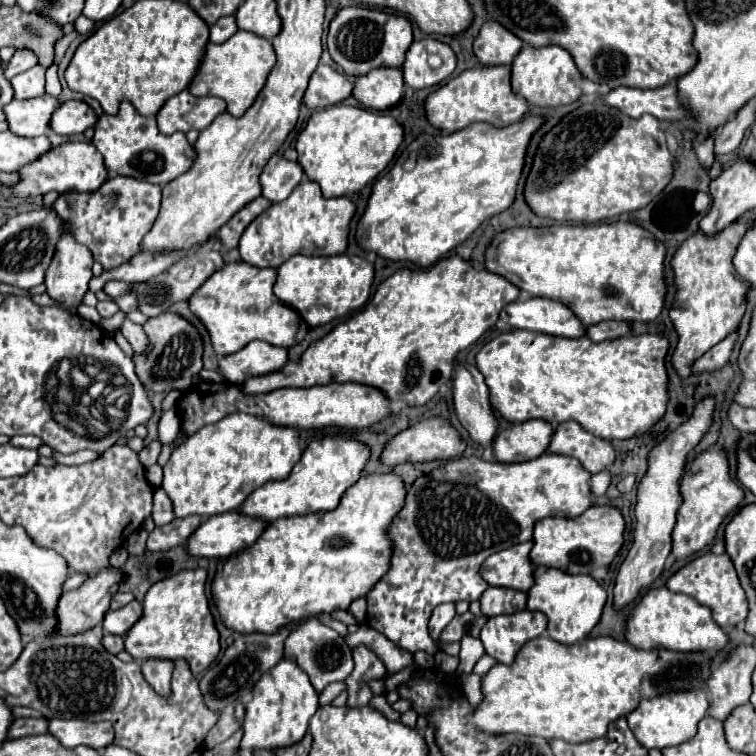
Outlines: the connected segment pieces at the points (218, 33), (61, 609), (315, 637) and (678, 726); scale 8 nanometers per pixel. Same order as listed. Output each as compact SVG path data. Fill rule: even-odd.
M224 16L214 26L210 26L210 42L214 42L214 44L226 42L232 34L236 34L236 30L238 30L236 18L234 16Z
M104 568L94 578L86 578L86 582L80 588L64 592L60 596L60 604L56 604L56 618L60 618L60 628L56 628L56 634L58 636L80 634L80 632L86 632L94 626L98 626L104 620L104 614L108 612L110 598L112 598L112 594L116 594L120 578L122 578L120 570Z
M316 618L298 624L288 634L288 638L286 638L286 656L294 658L298 662L298 666L310 676L310 682L316 688L316 692L322 692L330 682L346 680L346 676L354 668L352 650L348 648L348 644L332 628L328 628L326 624L322 624Z
M688 688L688 692L668 692L664 696L656 696L654 700L642 700L636 712L630 712L628 726L642 746L650 748L666 748L688 742L696 734L696 724L706 716L708 696L704 688Z

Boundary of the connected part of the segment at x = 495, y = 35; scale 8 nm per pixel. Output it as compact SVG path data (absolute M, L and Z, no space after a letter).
M488 20L474 40L474 56L484 66L512 64L520 48L522 40L494 20Z

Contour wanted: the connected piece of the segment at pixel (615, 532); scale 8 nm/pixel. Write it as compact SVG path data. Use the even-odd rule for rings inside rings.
M590 506L576 518L544 518L534 526L534 548L530 558L534 564L546 564L568 574L590 574L600 566L608 566L624 544L624 516L616 506Z

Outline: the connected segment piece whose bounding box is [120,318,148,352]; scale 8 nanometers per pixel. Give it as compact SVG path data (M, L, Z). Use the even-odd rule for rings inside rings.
M124 320L122 322L122 326L120 326L120 332L126 336L126 340L132 344L132 348L134 348L134 352L144 352L146 350L146 344L148 344L148 340L146 340L146 336L144 336L144 330L142 330L142 326L138 326L138 324L134 324L132 320Z

